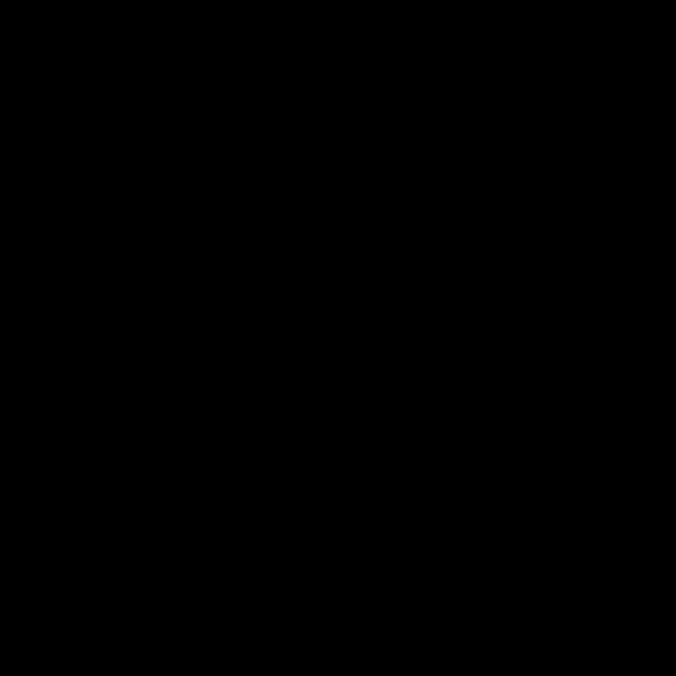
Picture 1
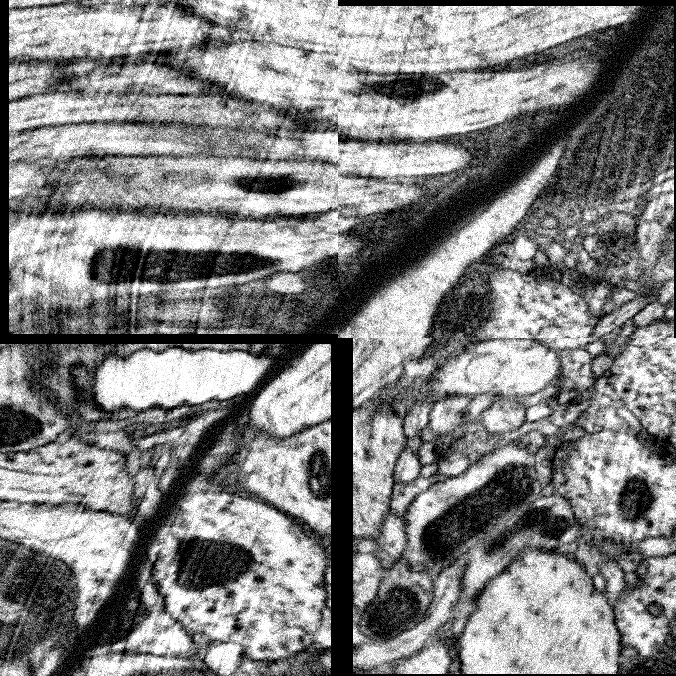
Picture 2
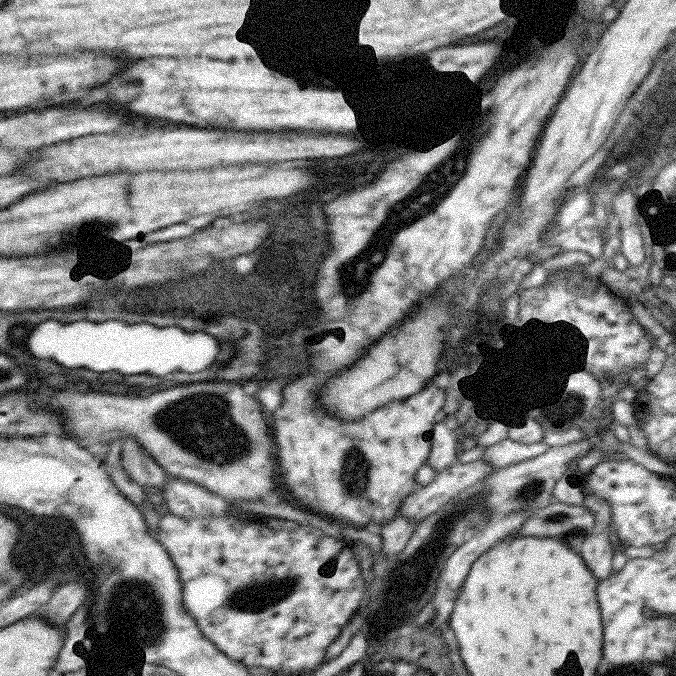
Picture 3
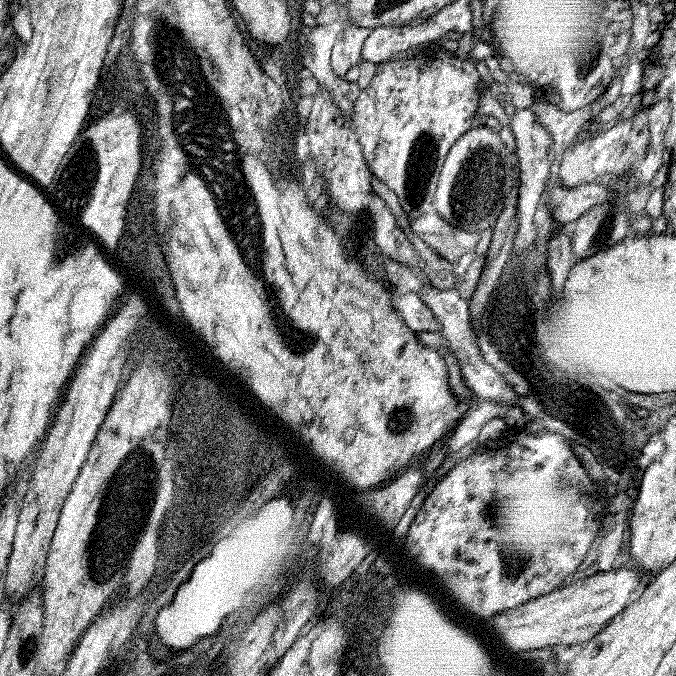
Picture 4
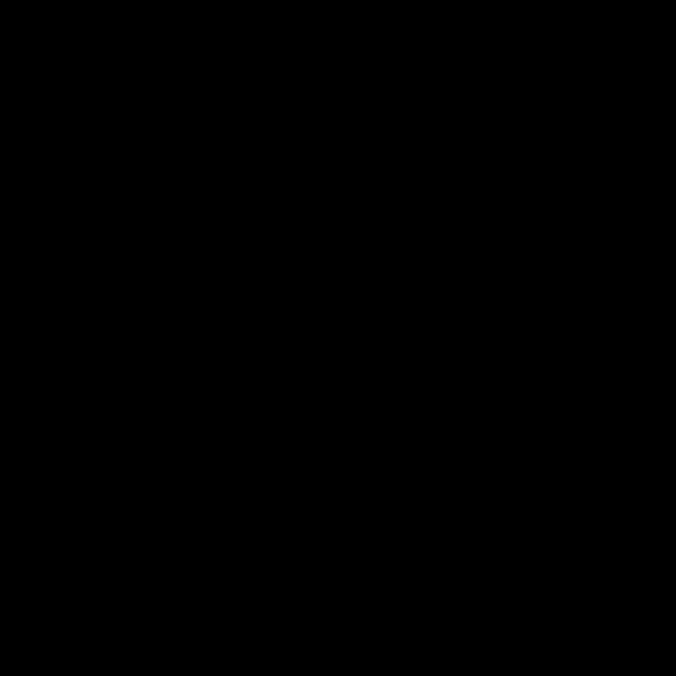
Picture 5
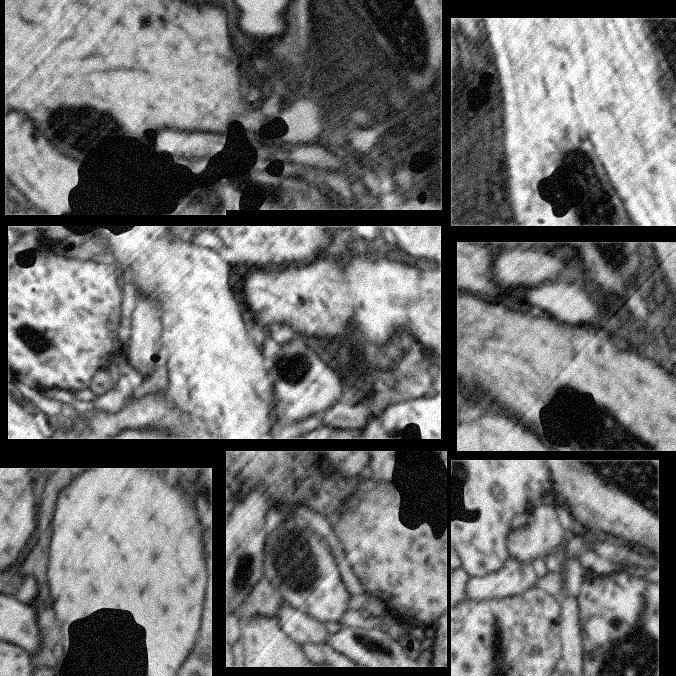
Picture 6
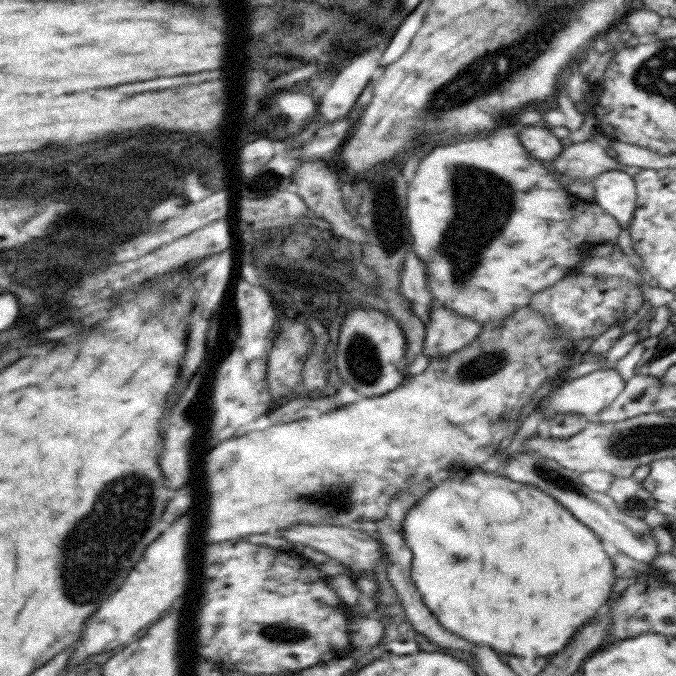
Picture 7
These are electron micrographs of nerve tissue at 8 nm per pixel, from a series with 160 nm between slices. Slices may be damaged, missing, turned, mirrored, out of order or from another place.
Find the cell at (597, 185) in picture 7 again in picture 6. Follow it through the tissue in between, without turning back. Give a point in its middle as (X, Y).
(504, 582)

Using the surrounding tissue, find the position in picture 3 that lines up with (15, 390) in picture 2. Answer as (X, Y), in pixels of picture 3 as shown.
(8, 346)

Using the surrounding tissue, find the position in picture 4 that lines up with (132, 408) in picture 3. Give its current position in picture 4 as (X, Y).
(321, 542)

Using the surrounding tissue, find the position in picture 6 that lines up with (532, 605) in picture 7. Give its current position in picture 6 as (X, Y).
(109, 601)

